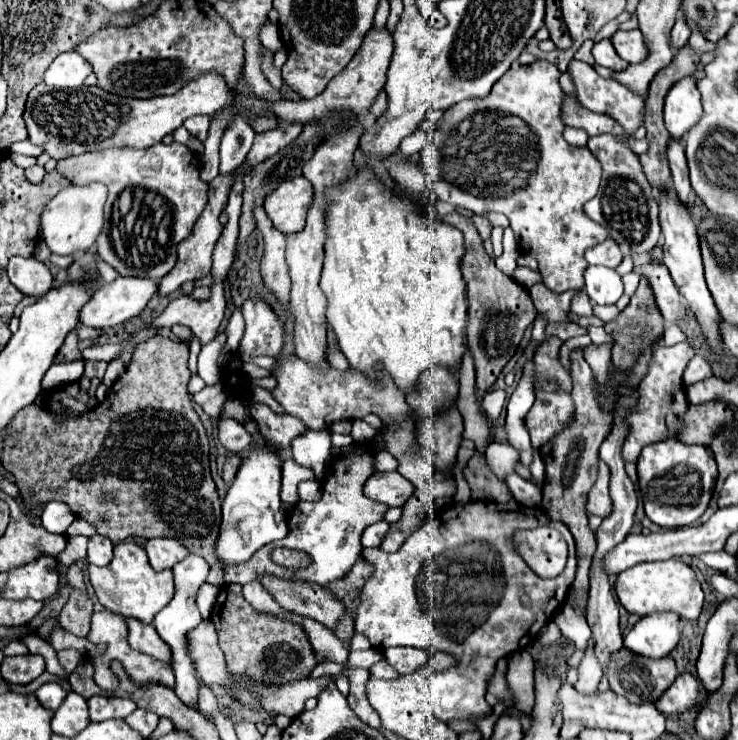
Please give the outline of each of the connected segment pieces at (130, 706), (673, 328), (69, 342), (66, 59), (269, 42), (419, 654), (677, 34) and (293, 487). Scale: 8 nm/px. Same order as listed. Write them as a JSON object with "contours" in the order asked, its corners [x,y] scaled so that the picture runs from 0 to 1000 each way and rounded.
{"contours":[[[[123,941],[118,946],[118,954],[121,954],[123,976],[140,976],[148,970],[169,970],[186,957],[180,946],[159,943],[159,941]]],[[[908,438],[901,441],[901,447],[898,453],[898,461],[901,466],[911,468],[928,459],[928,451],[917,439]]],[[[96,449],[91,454],[91,459],[85,462],[85,468],[80,470],[77,481],[75,481],[75,489],[99,489],[99,486],[107,486],[110,484],[110,476],[104,470],[104,449]]],[[[104,70],[80,73],[64,92],[58,111],[72,119],[107,119],[123,100],[123,89]]],[[[364,24],[359,27],[359,32],[356,32],[354,41],[351,41],[351,54],[354,54],[356,62],[362,62],[362,65],[370,68],[370,70],[375,70],[375,68],[383,65],[381,51],[378,51],[378,38],[375,38],[375,32],[370,32]]],[[[522,876],[519,884],[541,911],[560,911],[581,889],[581,881],[570,876]]],[[[920,19],[920,22],[917,22],[917,30],[915,30],[915,35],[912,35],[912,43],[909,43],[909,59],[912,59],[912,65],[915,65],[915,68],[923,65],[923,62],[934,54],[934,46],[936,46],[934,30],[931,30],[931,24],[928,24],[925,19]]],[[[397,619],[383,624],[383,662],[381,676],[389,681],[402,681],[402,657],[411,649],[427,649],[427,641],[416,630],[405,630]]]]}

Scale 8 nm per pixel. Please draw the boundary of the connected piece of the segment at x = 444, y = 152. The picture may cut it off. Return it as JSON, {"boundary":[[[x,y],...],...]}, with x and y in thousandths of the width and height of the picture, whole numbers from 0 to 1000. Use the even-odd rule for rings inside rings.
{"boundary":[[[730,81],[720,89],[706,89],[701,95],[684,97],[684,103],[668,114],[663,130],[627,135],[611,143],[603,149],[600,159],[589,165],[589,173],[583,174],[587,178],[570,203],[568,224],[576,232],[579,243],[587,249],[595,270],[636,281],[644,289],[684,289],[690,295],[692,311],[698,314],[701,332],[709,330],[709,341],[720,343],[730,354],[730,368],[741,378],[741,389],[766,395],[790,389],[790,368],[795,362],[790,343],[798,332],[817,327],[825,316],[814,303],[804,300],[790,286],[790,276],[801,270],[812,254],[814,222],[795,200],[774,197],[763,186],[766,165],[760,162],[760,146],[766,127],[757,116],[757,103],[760,97],[752,86]],[[633,162],[638,168],[649,165],[649,170],[641,173]]]}

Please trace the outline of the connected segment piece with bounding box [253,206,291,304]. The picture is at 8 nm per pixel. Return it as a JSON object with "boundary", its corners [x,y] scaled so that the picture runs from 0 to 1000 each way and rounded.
{"boundary":[[[346,278],[343,295],[346,295],[346,303],[359,322],[359,343],[354,349],[356,381],[362,386],[362,392],[367,397],[373,397],[373,403],[381,411],[389,411],[394,378],[392,378],[389,357],[386,357],[386,319],[375,308],[370,308],[370,303],[356,281]]]}

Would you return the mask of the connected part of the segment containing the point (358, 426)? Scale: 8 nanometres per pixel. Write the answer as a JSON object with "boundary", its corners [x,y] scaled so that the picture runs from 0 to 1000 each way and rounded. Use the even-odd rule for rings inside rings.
{"boundary":[[[481,568],[481,570],[478,570],[478,584],[476,584],[476,589],[478,589],[478,595],[481,595],[484,600],[503,595],[508,586],[511,586],[511,581],[503,578],[497,570],[492,570],[492,568]]]}

